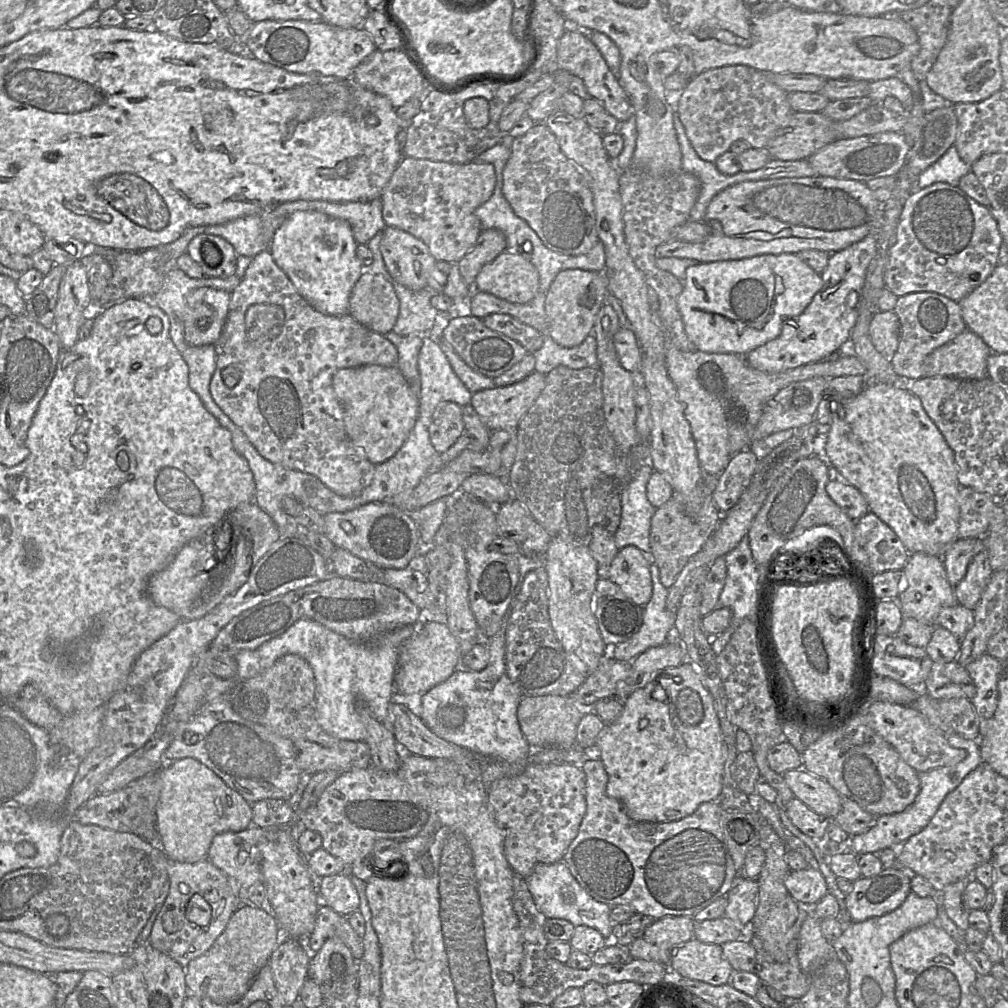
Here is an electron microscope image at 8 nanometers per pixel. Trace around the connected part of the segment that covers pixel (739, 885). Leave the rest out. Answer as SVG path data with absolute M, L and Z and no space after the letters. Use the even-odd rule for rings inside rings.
M738 878L727 893L723 917L741 925L751 925L757 908L759 885L757 879Z

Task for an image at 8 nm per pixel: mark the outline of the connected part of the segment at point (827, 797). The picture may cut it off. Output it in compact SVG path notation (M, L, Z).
M802 768L782 775L794 796L817 814L833 819L841 810L841 795L825 780Z

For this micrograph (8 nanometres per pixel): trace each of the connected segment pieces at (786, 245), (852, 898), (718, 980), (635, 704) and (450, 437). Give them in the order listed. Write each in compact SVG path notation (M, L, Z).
M810 176L804 178L777 178L770 180L745 181L724 189L712 199L707 208L703 220L703 222L710 229L710 234L704 241L699 243L690 243L674 239L671 240L670 242L659 245L655 250L655 257L687 258L687 259L696 260L698 263L709 263L709 262L726 261L726 260L740 260L764 254L773 254L773 255L779 255L783 253L797 254L805 250L820 250L831 254L833 252L843 250L848 246L861 241L869 234L874 234L877 239L877 232L879 232L881 228L881 208L882 204L878 200L876 200L872 191L868 188L866 183L853 179L842 179L842 178L833 178L825 176Z
M900 866L884 867L874 876L860 877L846 896L849 919L861 922L889 913L898 908L910 892L910 876Z
M695 938L672 948L669 966L675 974L713 986L729 983L735 972L723 955L721 945Z
M688 660L665 669L629 695L620 717L605 725L594 745L600 748L600 761L608 775L608 796L617 799L635 821L677 821L693 814L702 803L717 801L721 794L726 747L713 698Z
M450 401L440 403L431 418L430 441L435 450L442 454L465 433L462 407Z

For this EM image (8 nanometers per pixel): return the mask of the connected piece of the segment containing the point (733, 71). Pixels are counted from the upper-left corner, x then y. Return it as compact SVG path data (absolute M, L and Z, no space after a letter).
M745 65L714 68L695 75L675 97L675 112L698 156L712 163L737 140L745 140L752 148L766 149L769 141L794 113L787 92L774 84L766 72Z

